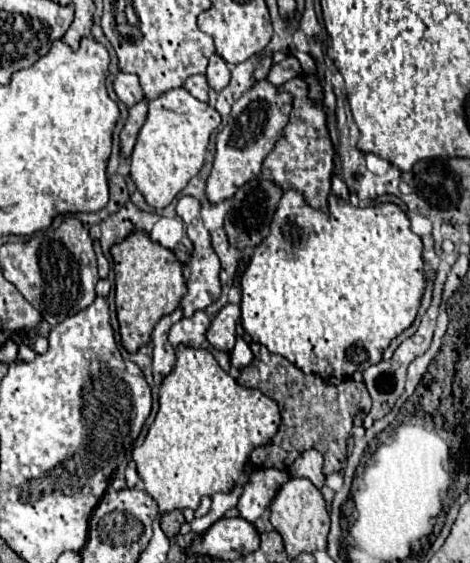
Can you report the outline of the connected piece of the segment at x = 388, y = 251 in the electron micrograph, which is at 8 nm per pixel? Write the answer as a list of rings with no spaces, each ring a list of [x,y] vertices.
[[[288,190],[288,192],[284,192],[284,196],[280,200],[280,206],[274,214],[274,220],[272,220],[272,226],[270,226],[270,236],[256,248],[256,252],[250,260],[250,266],[242,274],[240,284],[242,284],[242,304],[240,304],[240,308],[242,308],[242,326],[254,342],[266,346],[268,352],[272,352],[272,354],[284,356],[288,362],[302,368],[302,372],[316,372],[316,374],[326,376],[326,378],[328,376],[350,378],[354,372],[362,372],[364,368],[368,368],[372,364],[378,364],[382,360],[382,352],[390,346],[390,342],[414,322],[414,318],[418,314],[418,308],[420,308],[422,294],[424,294],[424,286],[426,286],[424,260],[422,260],[422,240],[420,240],[420,236],[416,236],[410,230],[408,216],[396,204],[356,208],[350,202],[344,202],[336,196],[330,196],[330,214],[324,214],[320,210],[312,210],[298,192]]]

